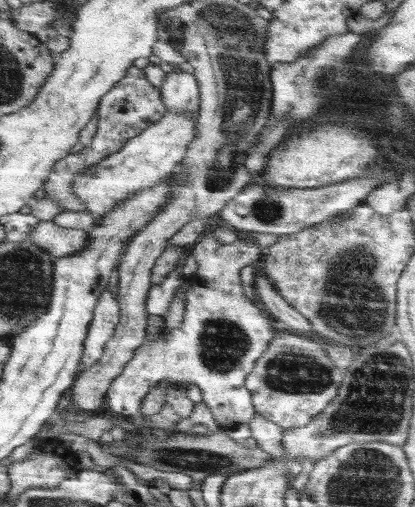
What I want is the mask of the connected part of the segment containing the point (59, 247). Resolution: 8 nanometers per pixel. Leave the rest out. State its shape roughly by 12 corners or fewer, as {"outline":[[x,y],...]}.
{"outline":[[38,221],[28,241],[54,258],[88,247],[88,232]]}

